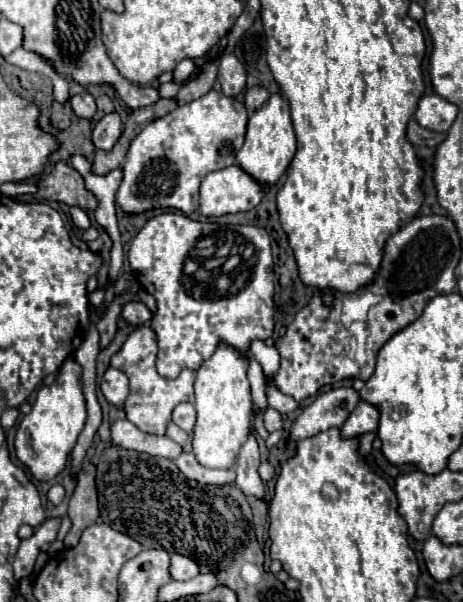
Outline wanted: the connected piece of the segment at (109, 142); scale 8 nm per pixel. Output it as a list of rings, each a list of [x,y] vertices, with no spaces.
[[[117,113],[105,115],[93,129],[93,145],[101,151],[111,151],[121,137],[121,119]]]

